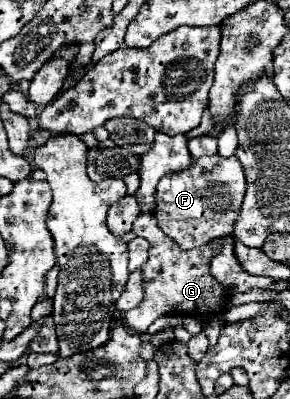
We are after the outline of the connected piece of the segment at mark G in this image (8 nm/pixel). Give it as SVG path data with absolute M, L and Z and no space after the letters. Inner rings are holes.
M139 214L137 220L133 222L133 232L149 242L149 258L143 266L143 278L145 278L143 302L137 308L125 312L125 322L133 332L145 334L147 328L159 316L165 314L207 318L217 312L207 312L205 308L221 308L225 302L229 302L227 292L217 284L217 280L209 272L209 262L213 256L209 252L209 244L203 244L187 252L179 250L179 246L173 240L163 236L153 214Z

